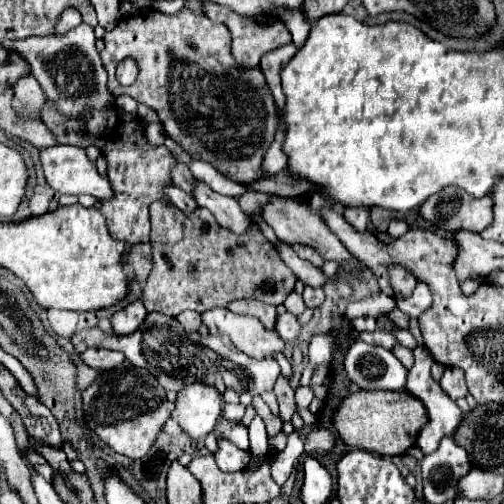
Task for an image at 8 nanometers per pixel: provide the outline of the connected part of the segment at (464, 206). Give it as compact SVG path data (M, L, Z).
M448 186L430 196L420 206L420 214L444 232L464 228L480 234L492 224L492 208L494 200L490 196L472 198L462 188Z

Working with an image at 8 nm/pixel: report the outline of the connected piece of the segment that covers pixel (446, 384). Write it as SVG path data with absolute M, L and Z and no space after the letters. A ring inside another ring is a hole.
M446 368L444 376L440 378L440 386L442 386L442 390L444 390L452 400L458 400L458 398L466 398L466 396L468 396L464 370L460 370L460 368Z

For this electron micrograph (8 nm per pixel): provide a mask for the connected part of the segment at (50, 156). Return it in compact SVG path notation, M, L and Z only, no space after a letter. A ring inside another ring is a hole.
M60 144L54 146L52 150L40 150L40 162L44 168L46 182L58 192L58 194L90 194L98 200L110 200L114 198L114 190L110 186L110 180L106 176L100 176L96 170L96 164L88 160L84 148L80 146L70 146L70 144Z

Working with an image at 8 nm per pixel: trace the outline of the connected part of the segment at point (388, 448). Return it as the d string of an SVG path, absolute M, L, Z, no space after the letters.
M358 392L348 396L338 412L334 414L334 424L340 432L340 438L352 446L368 452L378 452L380 456L402 456L408 448L416 444L420 430L428 424L428 412L424 404L410 396L408 392Z

